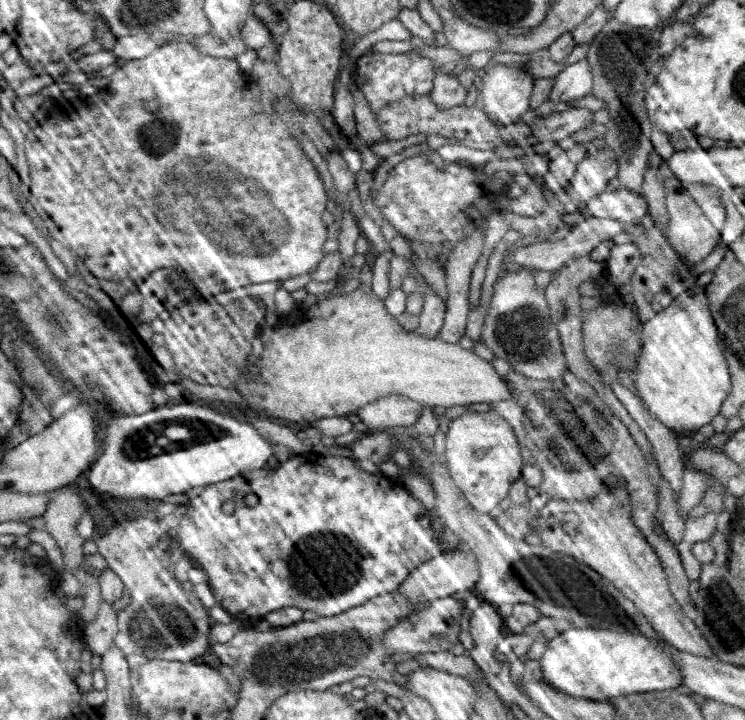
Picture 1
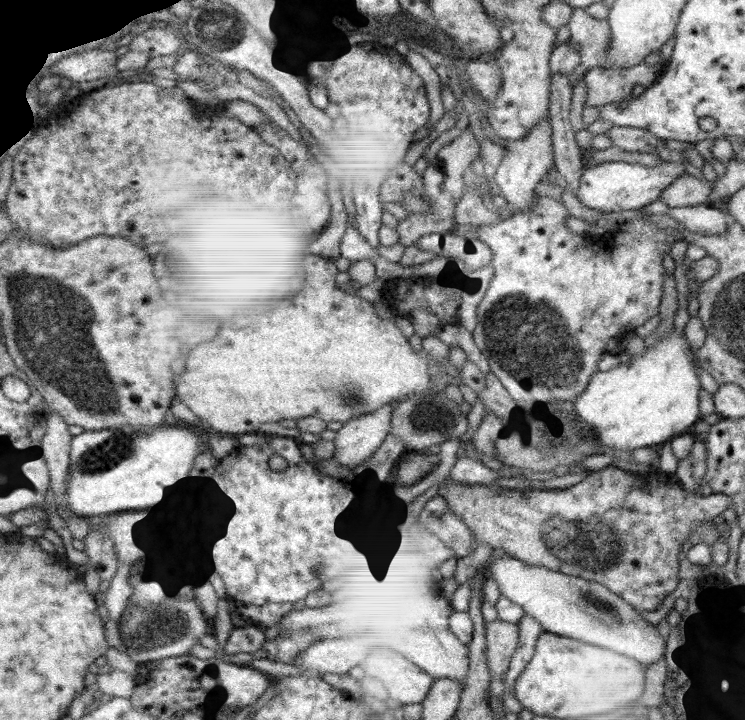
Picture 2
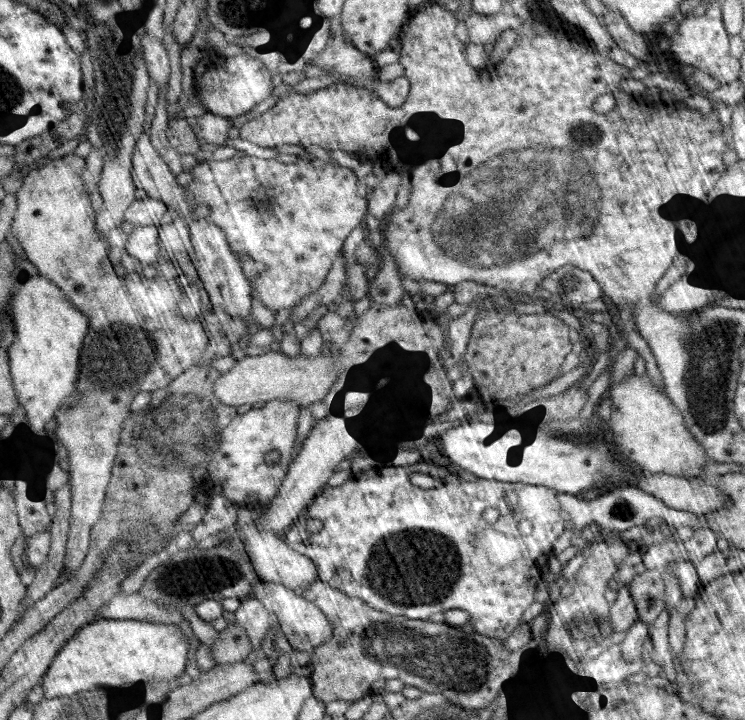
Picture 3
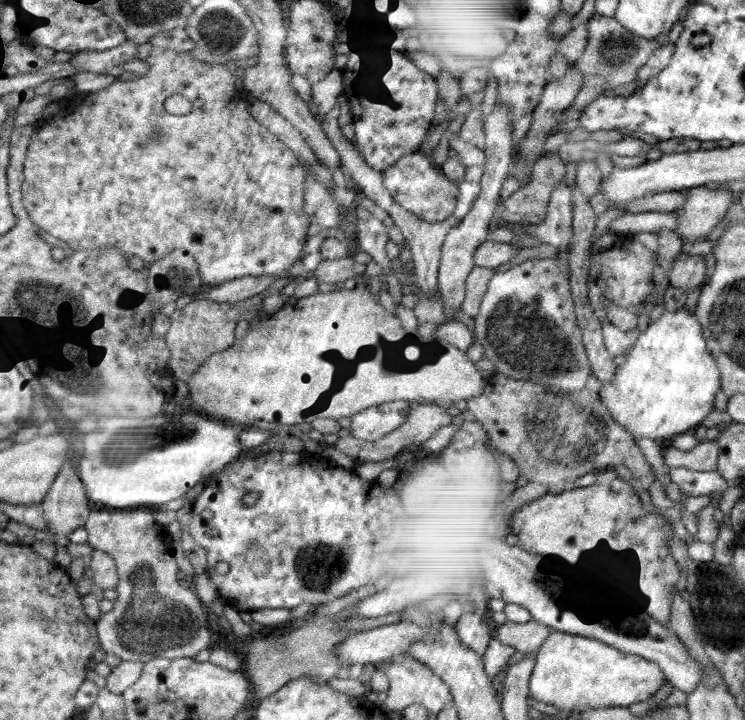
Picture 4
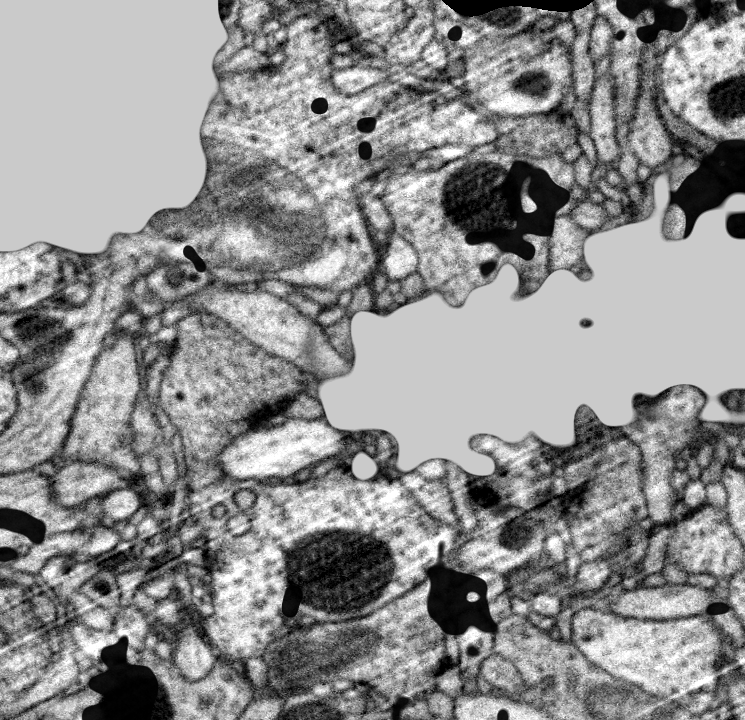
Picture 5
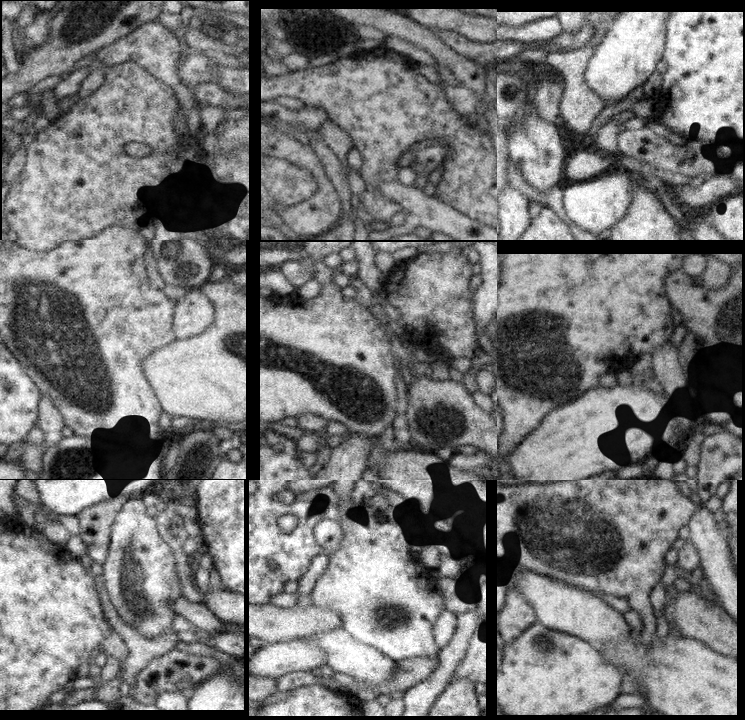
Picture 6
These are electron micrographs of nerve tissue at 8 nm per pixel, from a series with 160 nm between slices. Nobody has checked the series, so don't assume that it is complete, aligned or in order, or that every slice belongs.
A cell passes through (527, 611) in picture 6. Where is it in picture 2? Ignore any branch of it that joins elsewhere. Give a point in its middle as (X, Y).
(529, 631)

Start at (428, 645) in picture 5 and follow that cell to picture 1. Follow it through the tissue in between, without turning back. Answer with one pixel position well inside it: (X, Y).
(305, 656)

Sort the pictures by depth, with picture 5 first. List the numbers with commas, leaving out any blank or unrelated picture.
5, 3, 1, 4, 2, 6

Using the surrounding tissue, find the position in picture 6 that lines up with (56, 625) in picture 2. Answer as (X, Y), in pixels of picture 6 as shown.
(52, 614)

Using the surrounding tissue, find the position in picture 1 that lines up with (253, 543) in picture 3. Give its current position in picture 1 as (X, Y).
(491, 543)

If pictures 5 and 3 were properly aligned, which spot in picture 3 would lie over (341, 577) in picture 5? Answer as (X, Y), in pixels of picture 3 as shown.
(403, 577)

